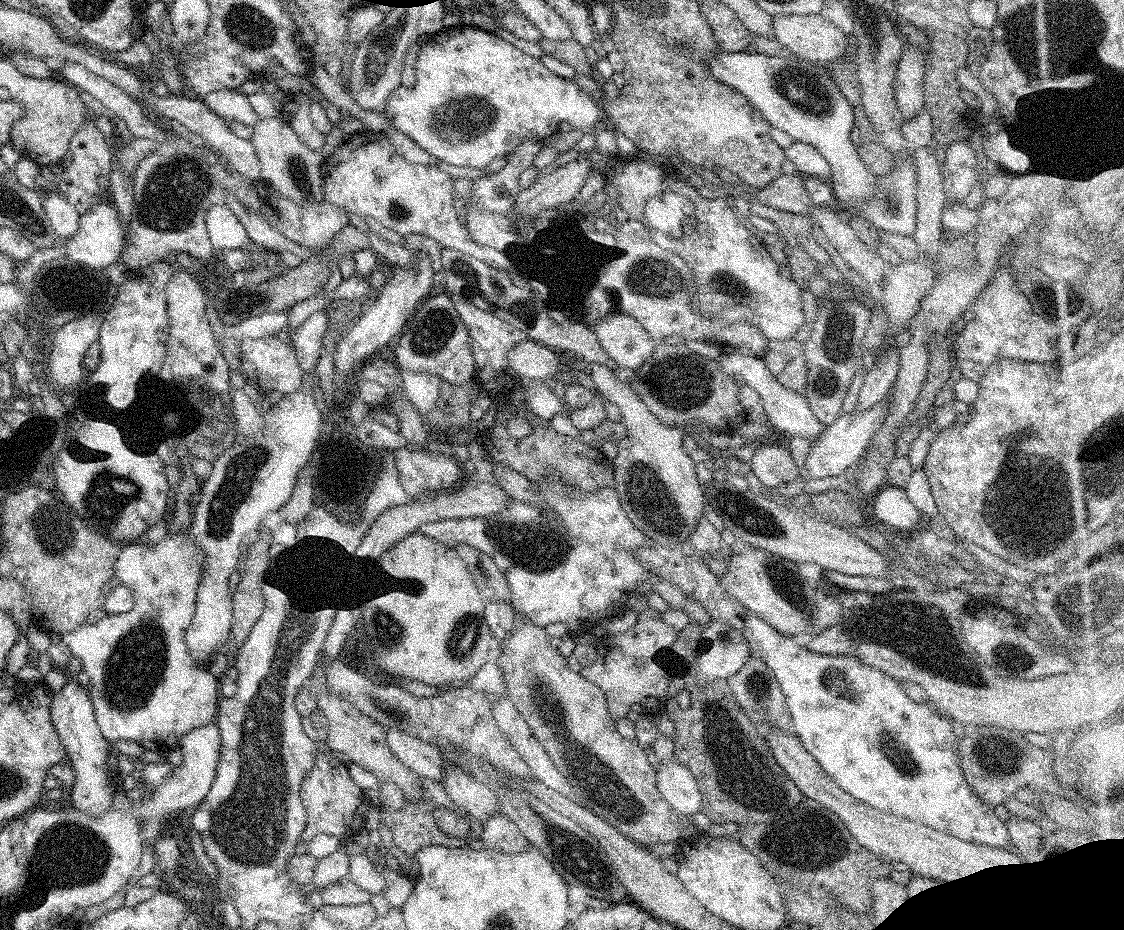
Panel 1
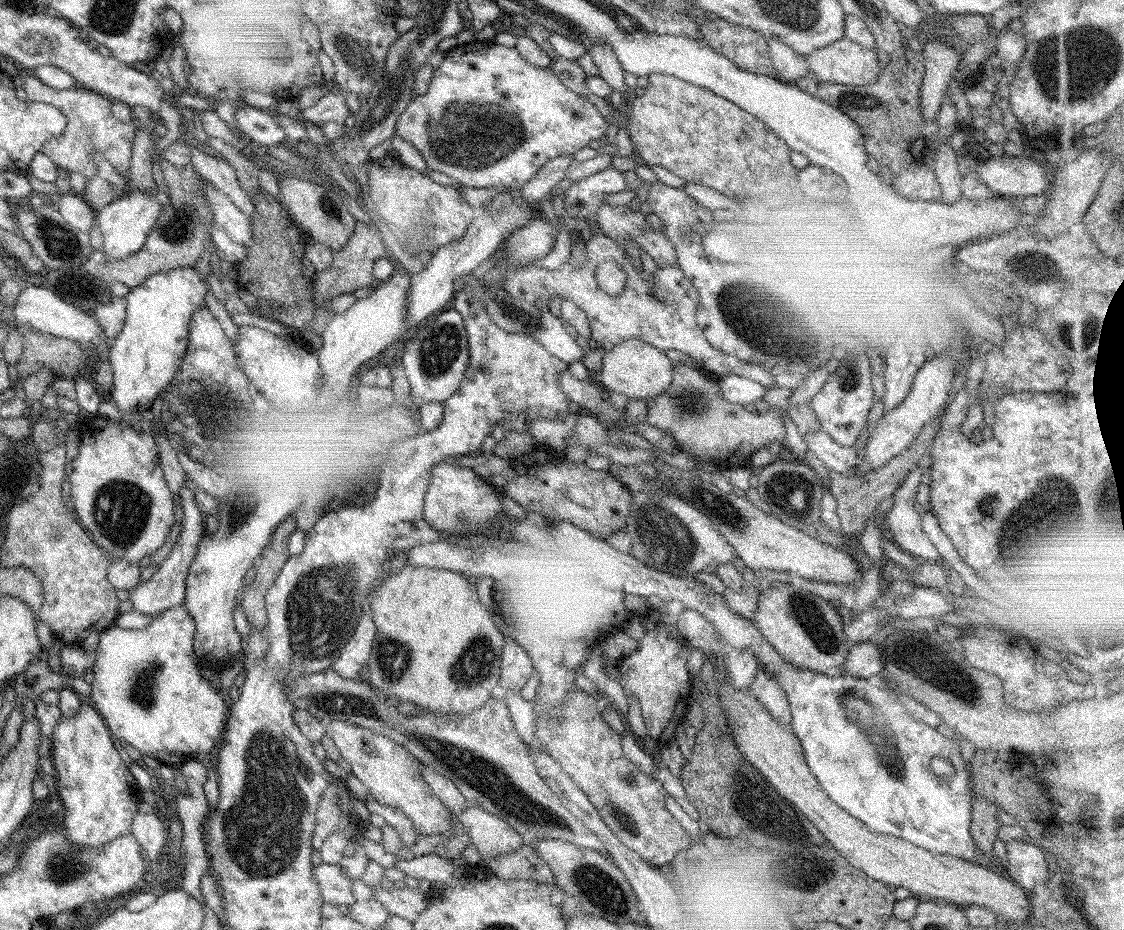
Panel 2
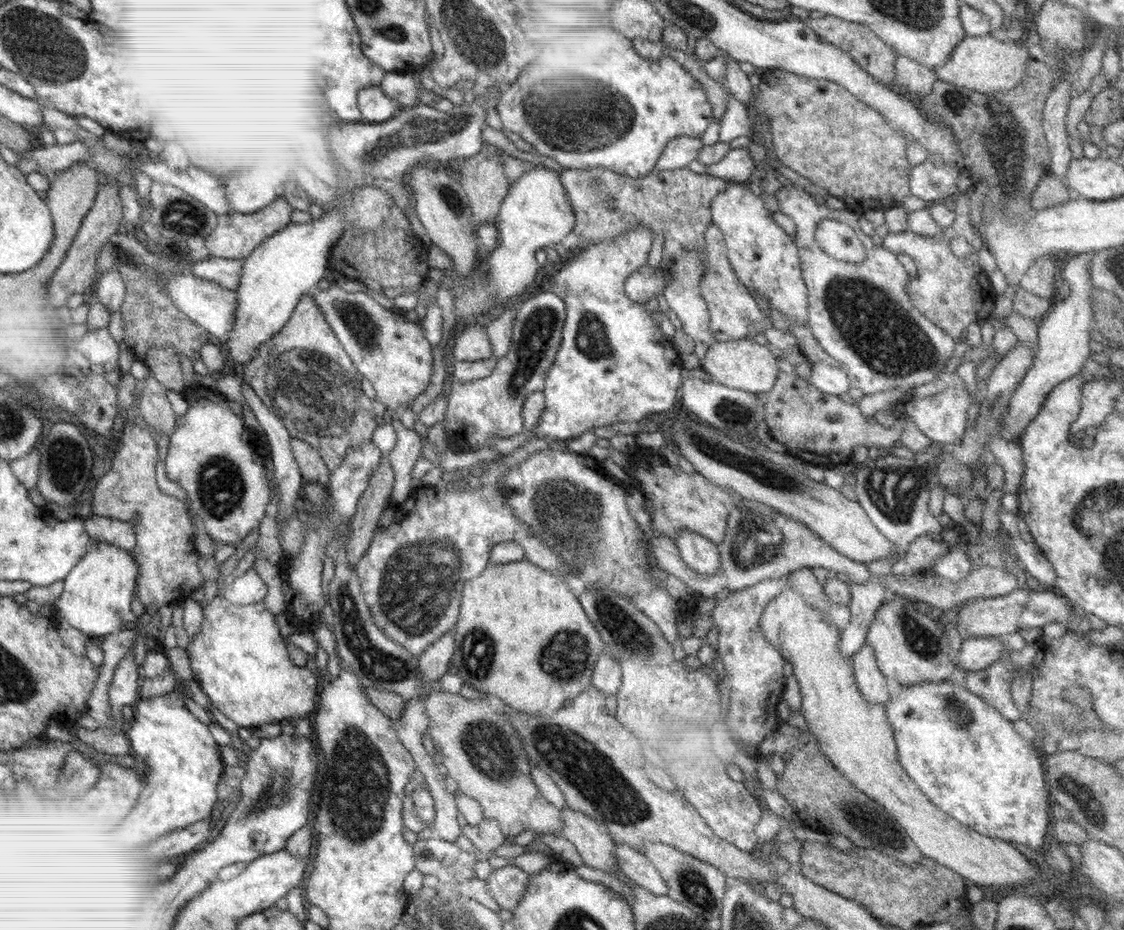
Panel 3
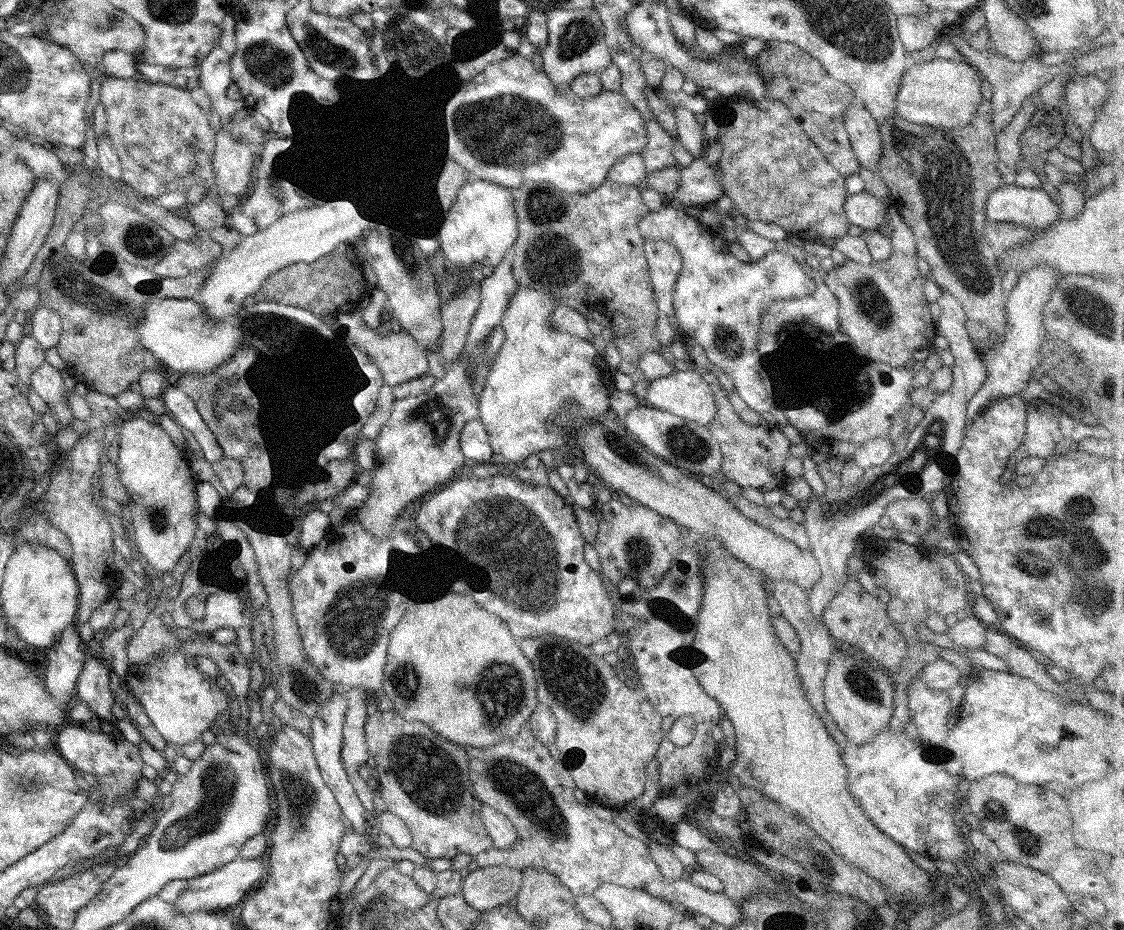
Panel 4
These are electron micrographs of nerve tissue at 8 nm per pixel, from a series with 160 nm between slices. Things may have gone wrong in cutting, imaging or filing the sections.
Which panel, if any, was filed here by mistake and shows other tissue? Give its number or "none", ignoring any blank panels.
none

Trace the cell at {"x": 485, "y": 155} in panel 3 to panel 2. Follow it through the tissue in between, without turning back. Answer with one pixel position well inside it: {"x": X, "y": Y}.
{"x": 353, "y": 268}

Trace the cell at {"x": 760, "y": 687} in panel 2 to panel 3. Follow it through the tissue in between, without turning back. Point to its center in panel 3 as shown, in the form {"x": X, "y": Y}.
{"x": 873, "y": 685}

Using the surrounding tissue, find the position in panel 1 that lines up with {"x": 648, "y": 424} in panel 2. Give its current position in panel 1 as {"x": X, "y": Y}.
{"x": 635, "y": 404}

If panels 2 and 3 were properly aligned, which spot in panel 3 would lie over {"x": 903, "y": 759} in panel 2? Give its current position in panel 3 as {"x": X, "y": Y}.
{"x": 988, "y": 760}

